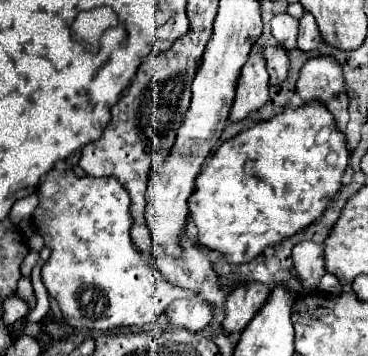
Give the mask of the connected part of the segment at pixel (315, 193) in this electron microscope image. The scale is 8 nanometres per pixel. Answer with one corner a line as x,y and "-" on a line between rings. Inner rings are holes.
307,103
297,109
285,109
273,119
241,131
211,155
207,167
195,181
197,193
193,191
187,201
189,215
199,231
195,241
211,251
219,251
231,265
249,263
261,255
265,247
281,243
323,215
329,201
341,187
347,163
349,153
345,149
345,137
337,131
333,115
323,103
-
323,131
331,133
323,143
319,143
319,133

